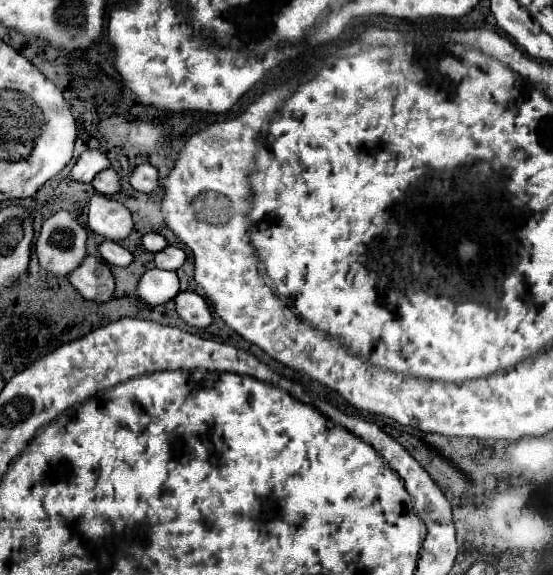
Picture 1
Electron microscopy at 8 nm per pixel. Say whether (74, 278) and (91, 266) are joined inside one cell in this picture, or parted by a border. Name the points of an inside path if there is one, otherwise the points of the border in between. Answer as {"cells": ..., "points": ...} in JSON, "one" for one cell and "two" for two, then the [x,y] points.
{"cells":"one","points":[[82,272]]}

